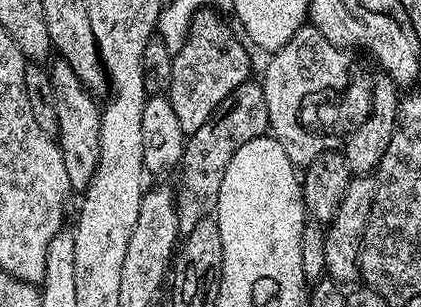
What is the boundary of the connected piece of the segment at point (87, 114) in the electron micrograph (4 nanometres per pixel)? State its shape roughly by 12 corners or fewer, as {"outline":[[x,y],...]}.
{"outline":[[65,59],[47,70],[70,188],[99,165],[101,107]]}

